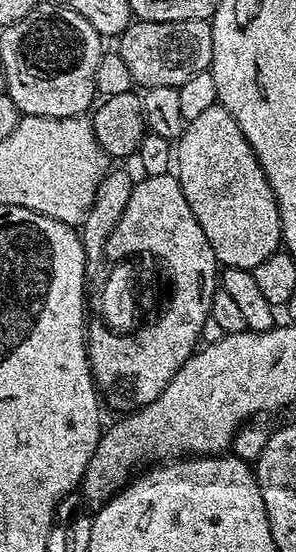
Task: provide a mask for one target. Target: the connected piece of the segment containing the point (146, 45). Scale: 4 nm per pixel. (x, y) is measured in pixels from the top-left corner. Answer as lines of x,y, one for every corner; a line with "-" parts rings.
134,19
119,37
115,51
122,56
134,85
146,90
155,86
179,89
189,78
210,71
213,62
213,25
209,20
155,22

